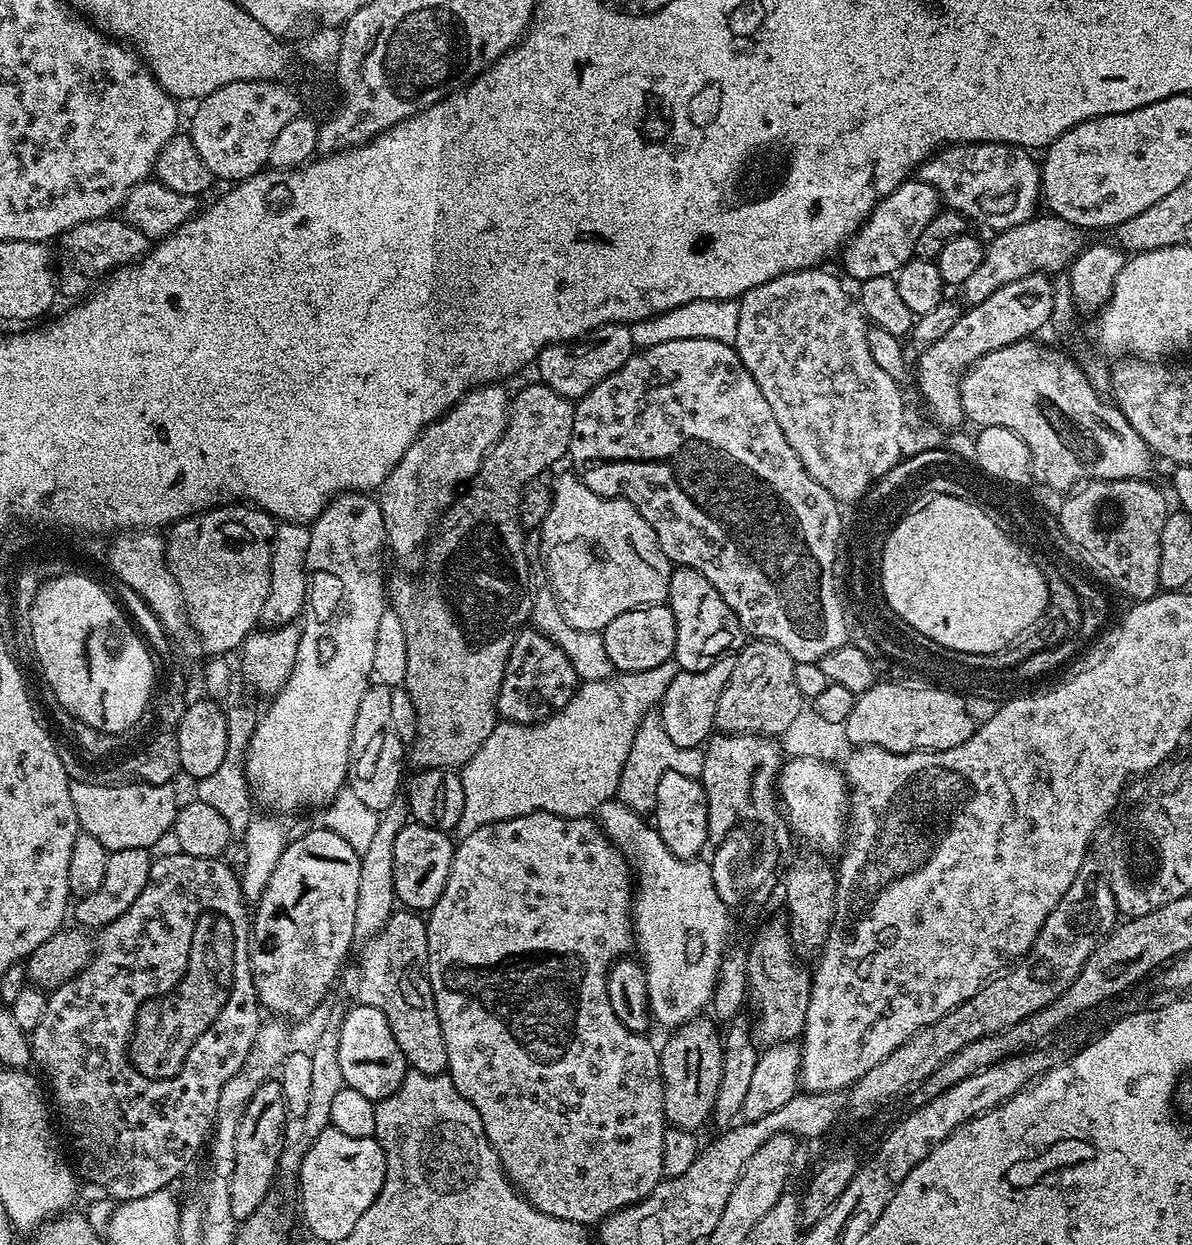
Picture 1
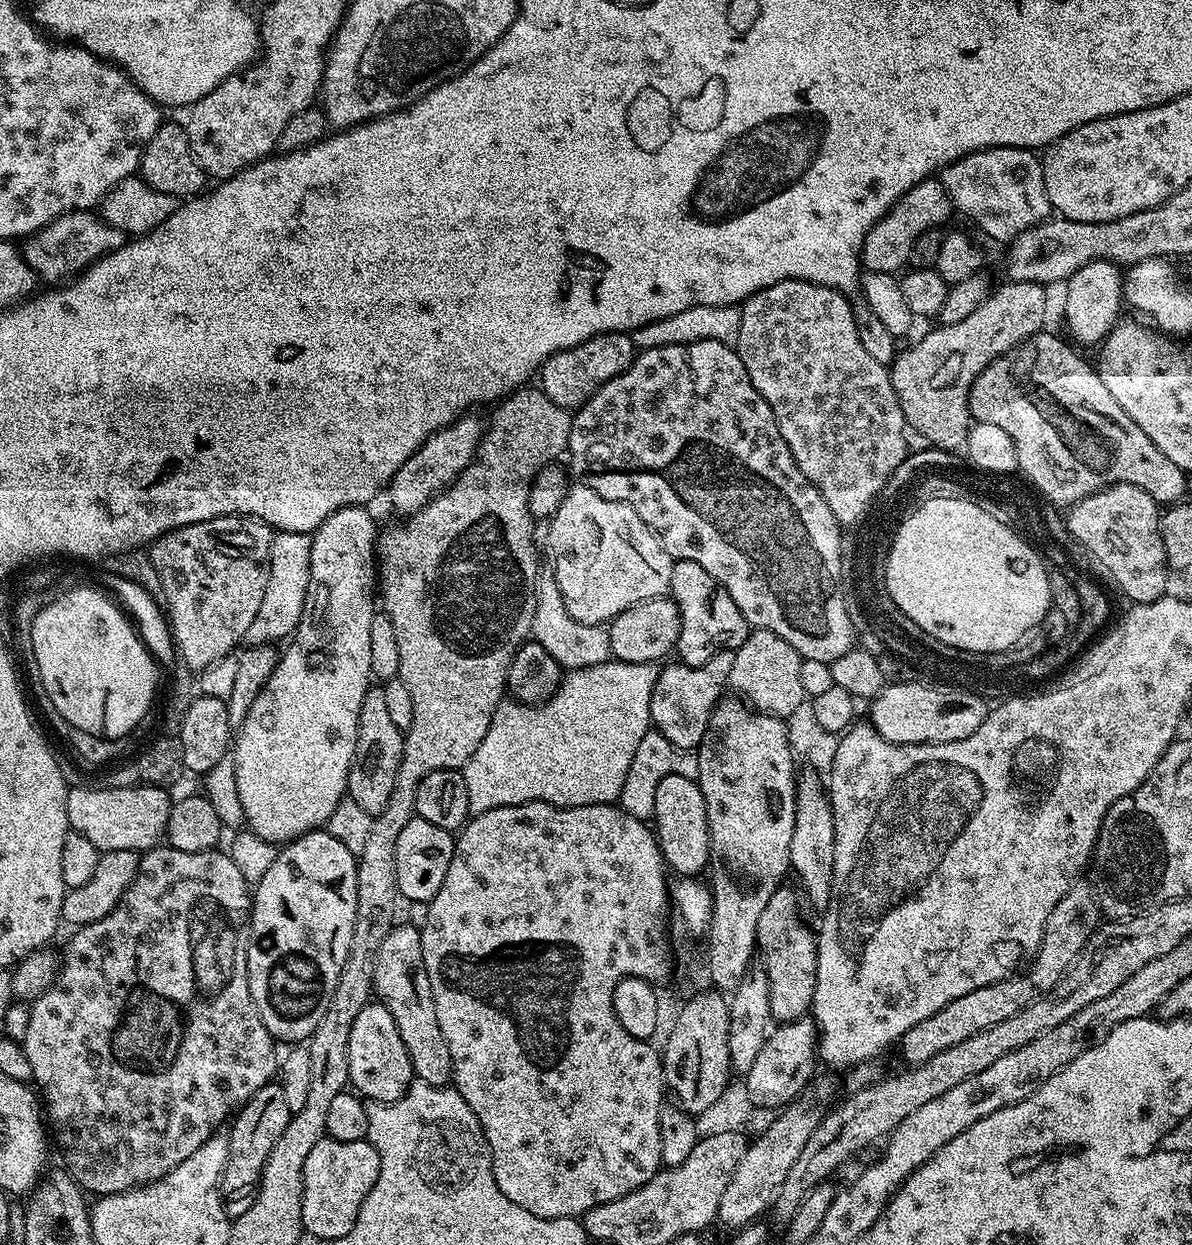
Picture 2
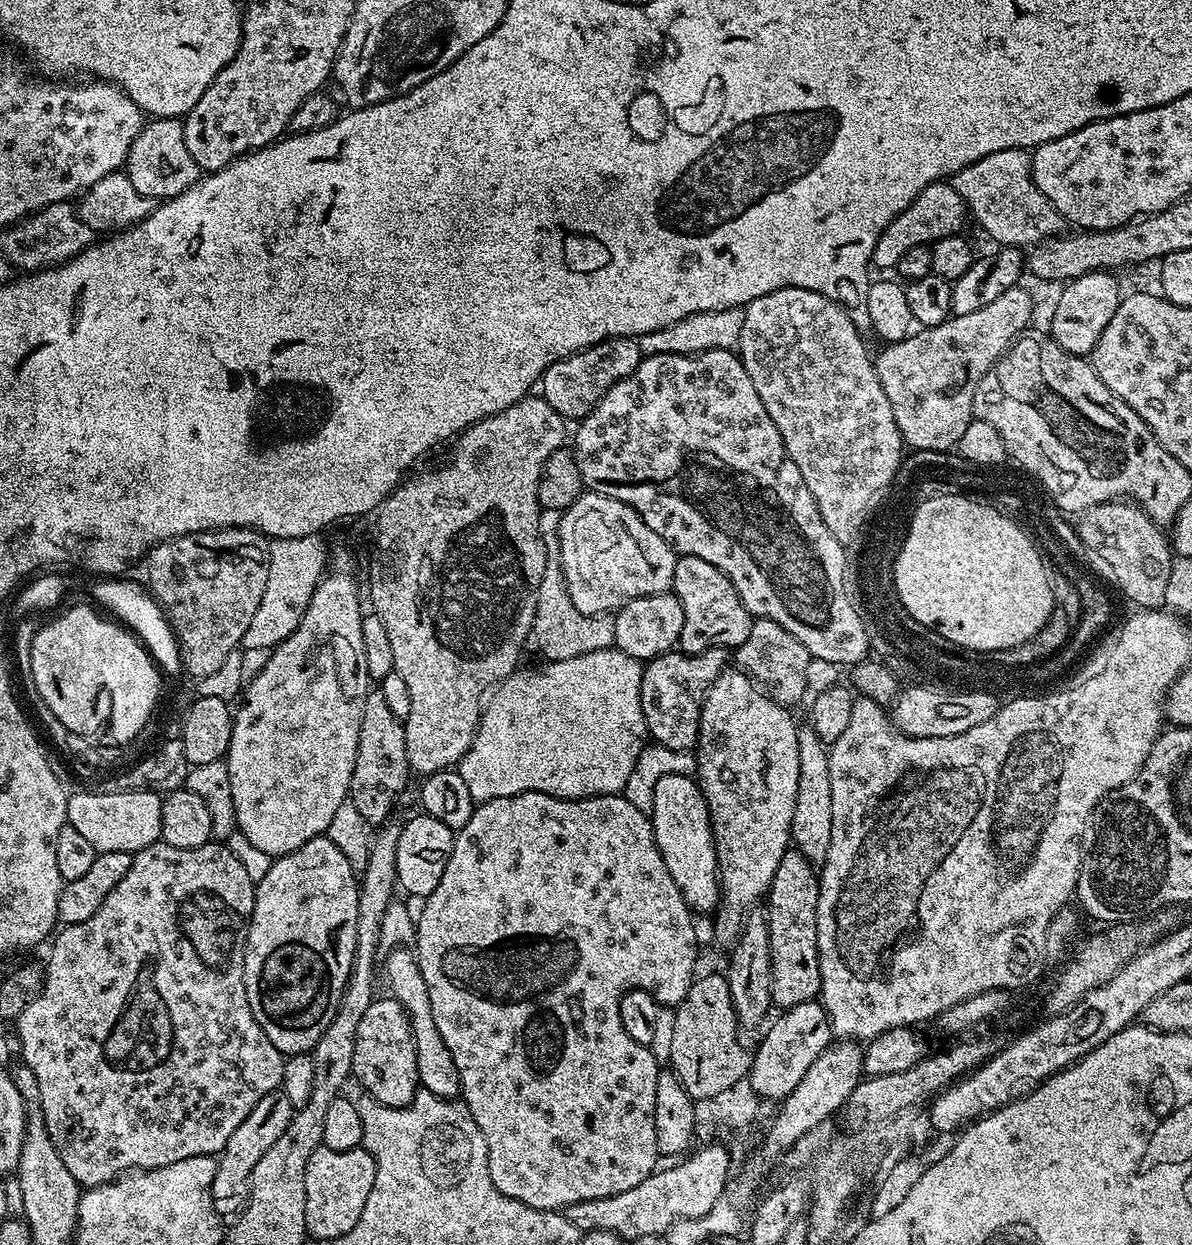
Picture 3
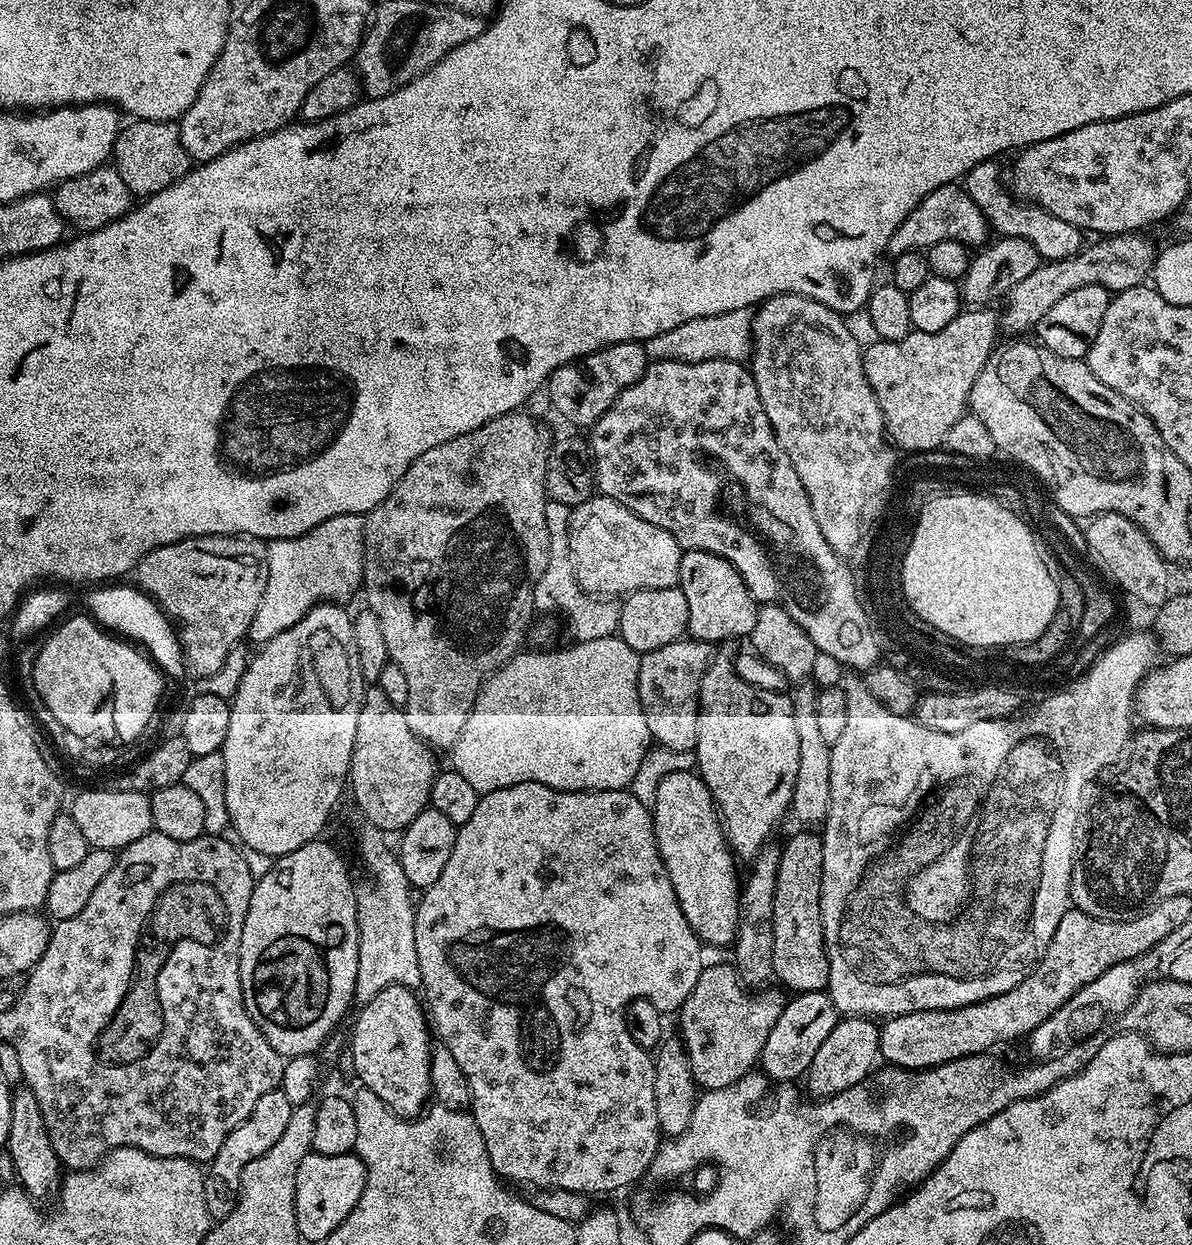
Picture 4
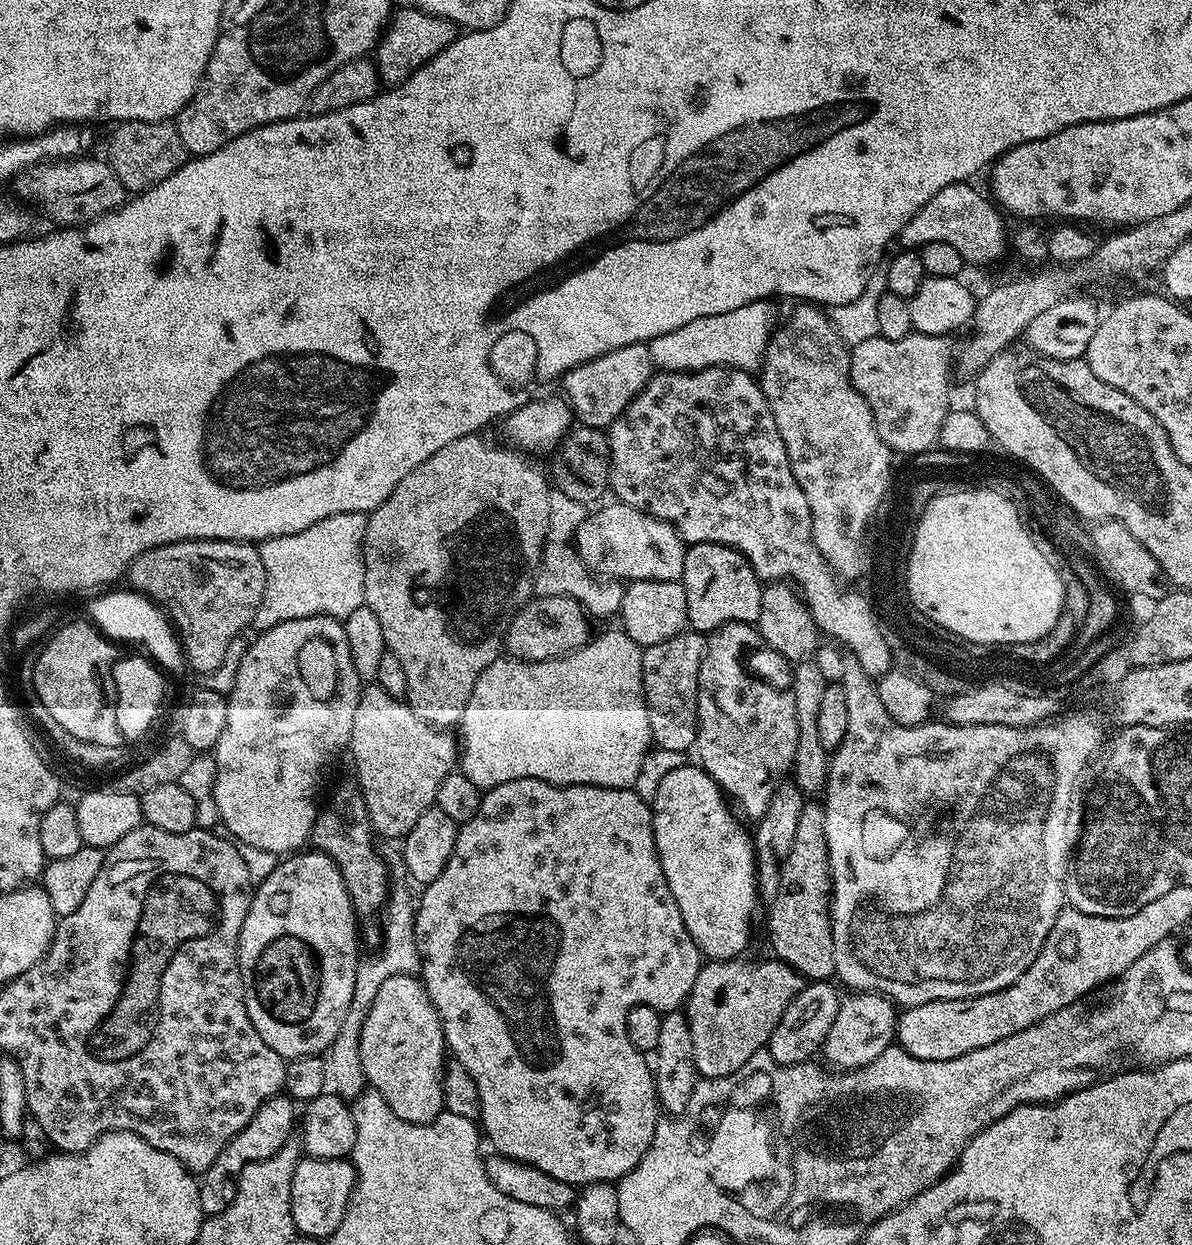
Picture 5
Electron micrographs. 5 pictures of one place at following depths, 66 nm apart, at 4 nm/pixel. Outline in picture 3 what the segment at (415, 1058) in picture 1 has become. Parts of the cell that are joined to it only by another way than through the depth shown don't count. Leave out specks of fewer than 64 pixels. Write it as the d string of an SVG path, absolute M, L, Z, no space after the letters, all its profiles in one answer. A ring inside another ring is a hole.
M397 946L391 949L387 956L388 961L384 964L384 970L382 964L382 972L388 975L388 988L392 991L389 992L391 999L397 1000L408 1013L414 1038L414 1050L418 1058L420 1088L447 1100L455 1100L460 1096L458 1066L454 1066L454 1054L446 1050L446 1042L442 1042L442 1034L438 1034L438 1026L434 1026L434 1010L430 1010L430 994L426 994L426 982L416 961L416 953L407 947Z

